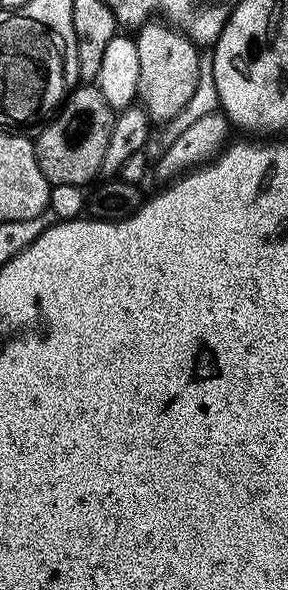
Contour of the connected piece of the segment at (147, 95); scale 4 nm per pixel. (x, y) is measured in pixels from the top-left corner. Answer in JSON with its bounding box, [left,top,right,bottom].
[134,20,201,123]

